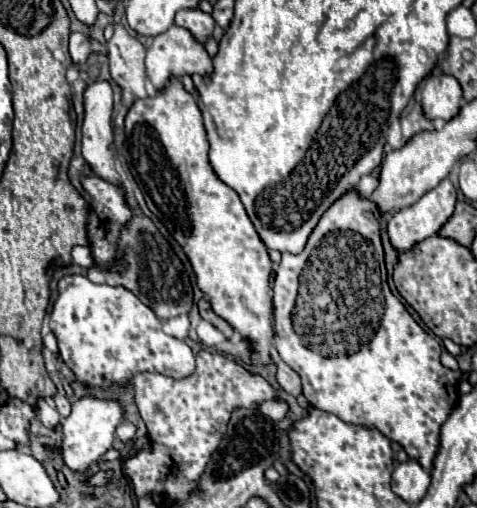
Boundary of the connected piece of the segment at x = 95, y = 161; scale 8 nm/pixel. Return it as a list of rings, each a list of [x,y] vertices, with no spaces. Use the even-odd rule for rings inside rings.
[[[94,82],[84,90],[84,122],[82,122],[82,156],[88,162],[88,166],[98,174],[104,176],[104,180],[112,180],[112,184],[120,184],[120,178],[114,170],[112,160],[112,88],[108,82]]]

